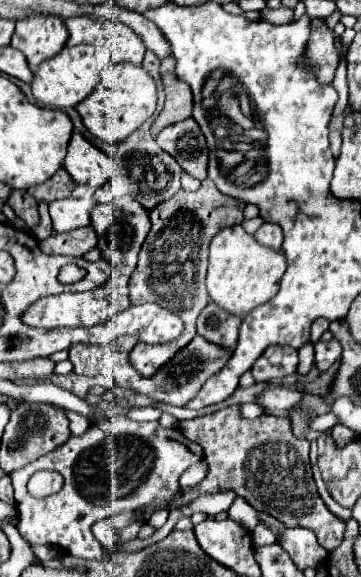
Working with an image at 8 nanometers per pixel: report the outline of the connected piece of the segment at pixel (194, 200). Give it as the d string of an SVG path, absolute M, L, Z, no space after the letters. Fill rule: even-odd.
M204 179L198 191L180 189L172 199L158 203L150 211L152 229L142 245L138 265L130 277L130 301L132 303L158 303L166 309L172 309L178 317L182 317L186 325L186 333L172 343L166 345L148 345L138 343L130 351L130 363L142 377L154 377L154 373L168 363L180 349L184 349L196 337L196 319L198 313L208 303L206 291L206 267L208 267L208 245L212 237L224 229L234 227L244 221L244 203L232 197L222 195L214 181Z

